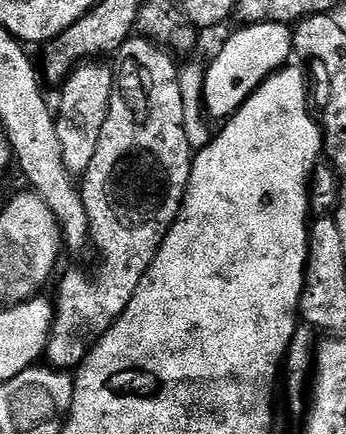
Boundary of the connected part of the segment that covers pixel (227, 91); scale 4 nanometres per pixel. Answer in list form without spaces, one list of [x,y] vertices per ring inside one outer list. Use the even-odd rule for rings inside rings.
[[[251,23],[240,29],[222,45],[217,60],[205,69],[205,109],[213,121],[224,121],[235,114],[294,54],[293,33],[286,24]]]

